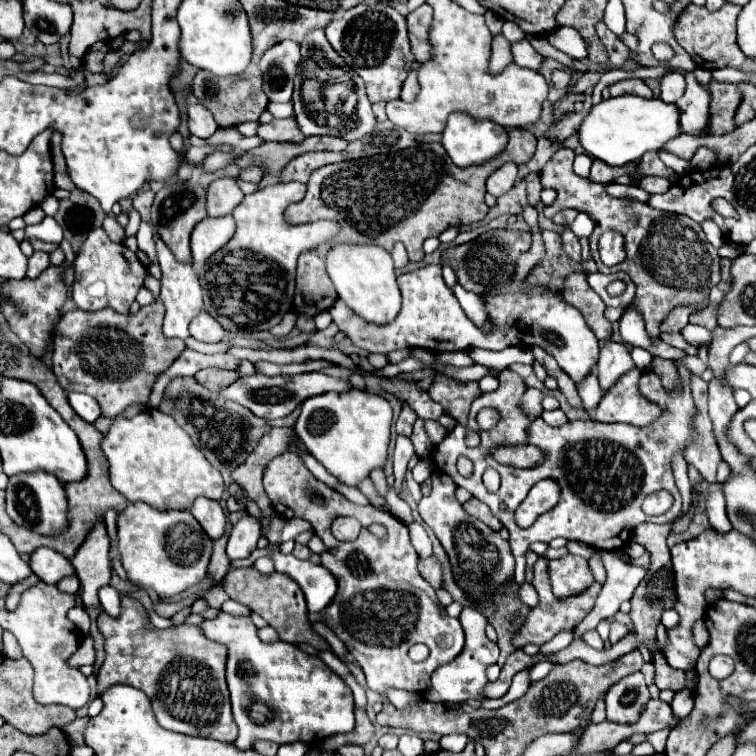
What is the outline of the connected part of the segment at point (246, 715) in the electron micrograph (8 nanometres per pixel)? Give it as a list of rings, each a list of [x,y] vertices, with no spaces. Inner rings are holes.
[[[224,611],[212,621],[202,623],[202,631],[212,641],[220,641],[228,647],[228,663],[226,663],[226,681],[230,689],[232,713],[238,723],[238,739],[236,747],[250,749],[254,747],[254,739],[274,741],[278,745],[284,743],[306,743],[314,745],[324,737],[336,733],[350,733],[354,729],[354,697],[350,687],[328,669],[316,655],[308,655],[300,651],[296,645],[286,641],[262,643],[256,635],[256,625],[250,617],[234,617]]]

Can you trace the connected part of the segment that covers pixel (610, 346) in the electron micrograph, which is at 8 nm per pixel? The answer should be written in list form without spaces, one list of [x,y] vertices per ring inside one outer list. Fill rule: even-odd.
[[[606,341],[600,349],[600,361],[596,365],[596,373],[598,373],[602,391],[608,391],[610,387],[614,387],[616,381],[634,367],[636,365],[630,357],[628,347],[624,347],[624,343]]]

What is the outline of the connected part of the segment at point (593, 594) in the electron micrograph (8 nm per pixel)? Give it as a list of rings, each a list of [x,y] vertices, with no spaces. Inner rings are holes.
[[[538,557],[536,565],[534,565],[534,581],[532,585],[536,587],[538,595],[540,595],[540,603],[538,607],[534,607],[530,611],[530,615],[526,617],[524,625],[520,627],[520,631],[514,635],[512,643],[516,647],[524,647],[526,643],[534,643],[534,645],[544,645],[548,643],[554,635],[558,635],[560,631],[566,631],[566,629],[574,629],[592,609],[594,609],[594,603],[602,589],[602,585],[595,582],[584,593],[577,596],[577,600],[571,600],[571,605],[568,605],[566,601],[560,601],[554,597],[552,593],[552,585],[550,585],[550,573],[548,573],[548,559],[546,557]]]

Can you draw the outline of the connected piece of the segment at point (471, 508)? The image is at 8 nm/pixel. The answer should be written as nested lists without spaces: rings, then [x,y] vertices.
[[[476,499],[466,501],[466,503],[464,503],[464,511],[466,511],[468,515],[472,515],[472,517],[480,519],[482,523],[486,523],[486,525],[488,525],[488,527],[492,527],[492,529],[500,527],[500,521],[490,513],[488,505],[484,505],[482,501],[476,501]]]

